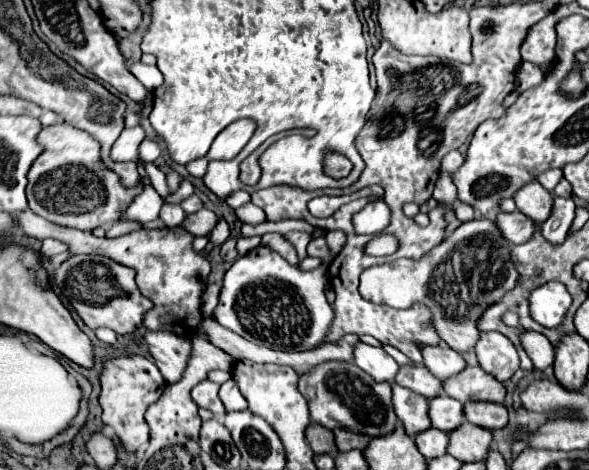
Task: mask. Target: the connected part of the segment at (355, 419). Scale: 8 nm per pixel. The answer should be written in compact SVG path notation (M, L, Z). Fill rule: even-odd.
M322 362L298 378L298 390L308 402L310 418L328 430L342 426L372 438L384 436L396 426L396 414L390 402L390 384L372 380L370 374L366 374L354 362Z

